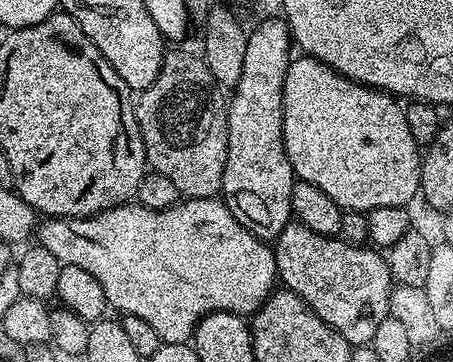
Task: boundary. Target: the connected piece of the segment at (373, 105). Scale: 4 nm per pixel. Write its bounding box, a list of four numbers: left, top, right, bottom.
[283,56,421,214]

